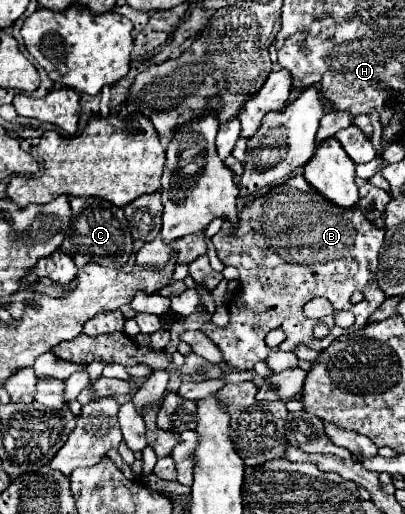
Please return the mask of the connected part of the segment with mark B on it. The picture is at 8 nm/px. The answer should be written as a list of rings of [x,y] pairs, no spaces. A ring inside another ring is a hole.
[[[294,174],[282,186],[272,188],[268,194],[256,198],[250,204],[244,204],[240,210],[240,216],[238,216],[236,232],[232,232],[232,226],[224,224],[222,230],[212,236],[212,244],[218,252],[218,258],[224,264],[232,264],[238,268],[240,286],[238,286],[238,294],[234,296],[234,302],[228,308],[230,324],[220,328],[214,322],[204,322],[200,330],[222,350],[226,364],[230,364],[236,370],[252,370],[256,362],[268,358],[268,348],[264,344],[264,336],[274,328],[280,328],[286,334],[286,340],[278,346],[278,350],[294,352],[300,344],[304,344],[316,352],[322,352],[324,348],[328,348],[332,344],[332,340],[346,334],[346,330],[342,330],[334,324],[334,316],[326,316],[320,322],[330,330],[330,334],[322,340],[316,340],[314,338],[314,320],[304,316],[302,306],[308,300],[312,300],[314,296],[324,296],[330,300],[330,304],[334,306],[336,312],[350,310],[356,316],[358,322],[352,326],[352,330],[364,328],[368,324],[368,318],[386,300],[386,296],[380,290],[378,280],[376,280],[378,252],[382,248],[384,236],[386,236],[386,230],[378,228],[374,222],[370,222],[362,214],[360,206],[354,206],[348,210],[334,206],[332,202],[326,202],[324,196],[320,196],[304,180],[302,174]],[[356,290],[360,290],[364,294],[364,300],[358,304],[354,304],[350,300]]]

